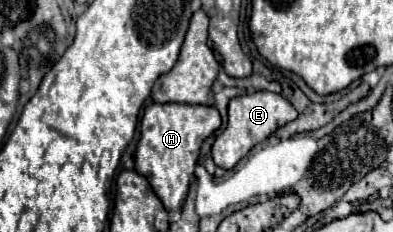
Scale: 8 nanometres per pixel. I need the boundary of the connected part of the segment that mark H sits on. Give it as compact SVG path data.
M151 103L141 119L141 139L135 151L135 171L147 177L157 197L167 211L179 211L193 171L199 159L203 141L221 127L221 117L215 107L209 105L185 105L185 103Z

